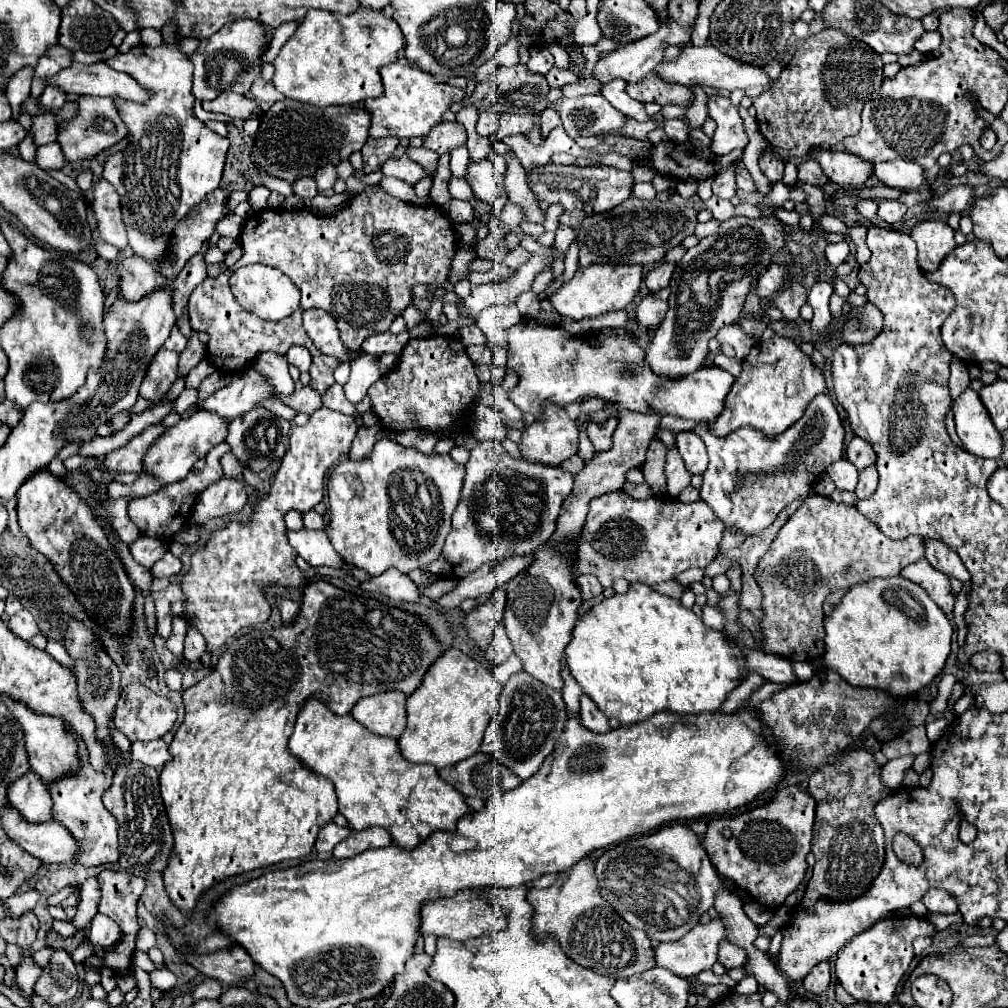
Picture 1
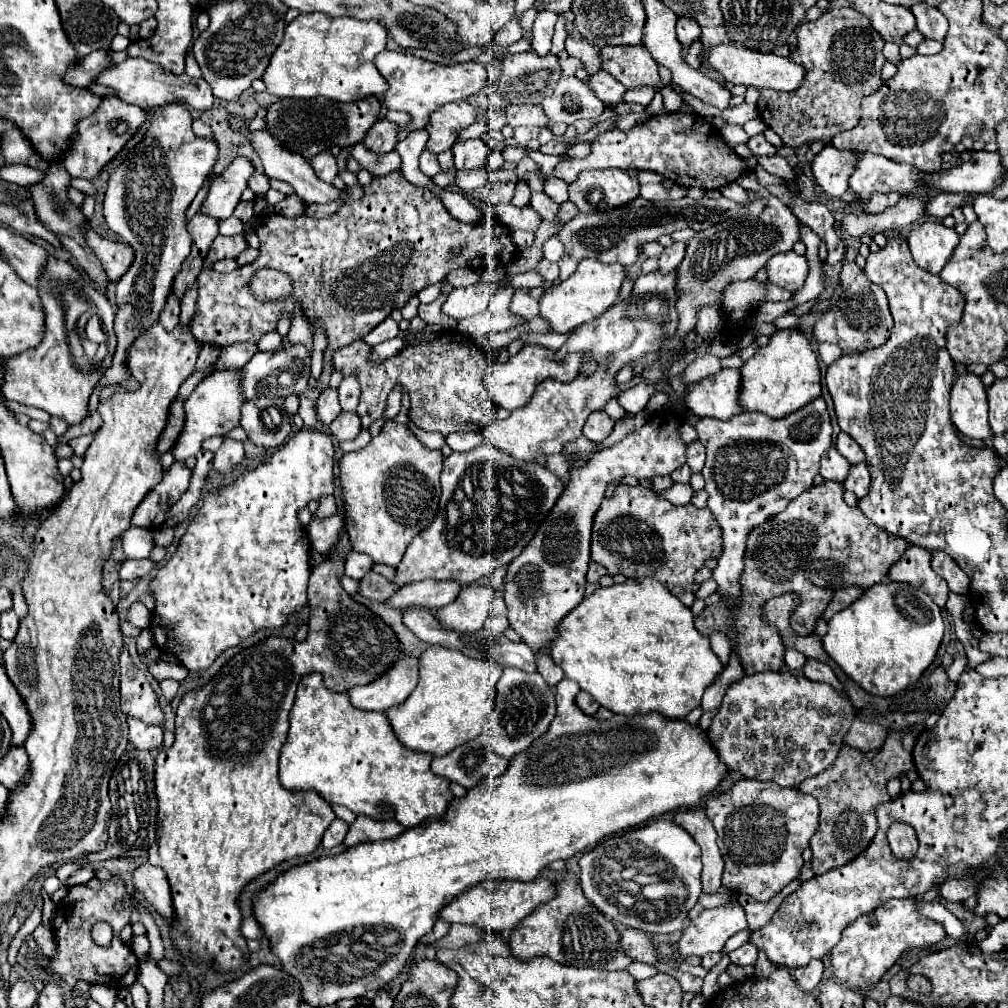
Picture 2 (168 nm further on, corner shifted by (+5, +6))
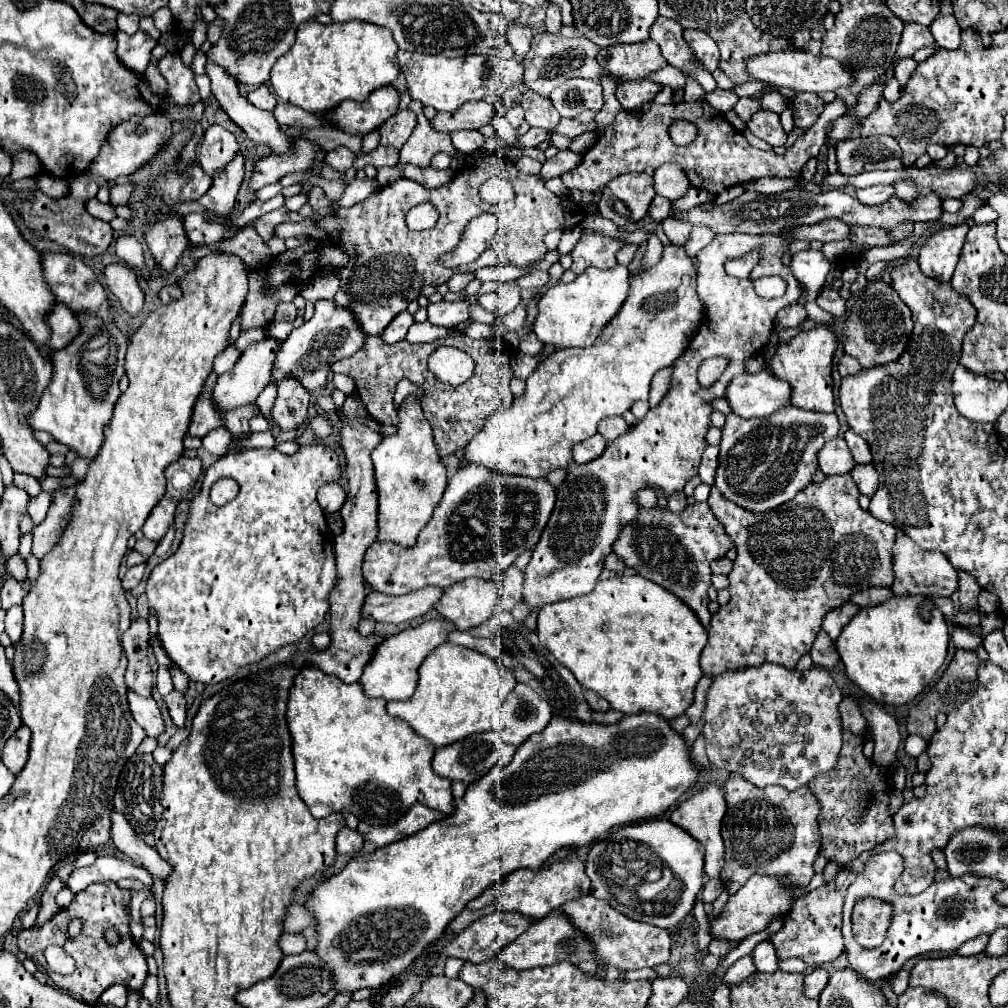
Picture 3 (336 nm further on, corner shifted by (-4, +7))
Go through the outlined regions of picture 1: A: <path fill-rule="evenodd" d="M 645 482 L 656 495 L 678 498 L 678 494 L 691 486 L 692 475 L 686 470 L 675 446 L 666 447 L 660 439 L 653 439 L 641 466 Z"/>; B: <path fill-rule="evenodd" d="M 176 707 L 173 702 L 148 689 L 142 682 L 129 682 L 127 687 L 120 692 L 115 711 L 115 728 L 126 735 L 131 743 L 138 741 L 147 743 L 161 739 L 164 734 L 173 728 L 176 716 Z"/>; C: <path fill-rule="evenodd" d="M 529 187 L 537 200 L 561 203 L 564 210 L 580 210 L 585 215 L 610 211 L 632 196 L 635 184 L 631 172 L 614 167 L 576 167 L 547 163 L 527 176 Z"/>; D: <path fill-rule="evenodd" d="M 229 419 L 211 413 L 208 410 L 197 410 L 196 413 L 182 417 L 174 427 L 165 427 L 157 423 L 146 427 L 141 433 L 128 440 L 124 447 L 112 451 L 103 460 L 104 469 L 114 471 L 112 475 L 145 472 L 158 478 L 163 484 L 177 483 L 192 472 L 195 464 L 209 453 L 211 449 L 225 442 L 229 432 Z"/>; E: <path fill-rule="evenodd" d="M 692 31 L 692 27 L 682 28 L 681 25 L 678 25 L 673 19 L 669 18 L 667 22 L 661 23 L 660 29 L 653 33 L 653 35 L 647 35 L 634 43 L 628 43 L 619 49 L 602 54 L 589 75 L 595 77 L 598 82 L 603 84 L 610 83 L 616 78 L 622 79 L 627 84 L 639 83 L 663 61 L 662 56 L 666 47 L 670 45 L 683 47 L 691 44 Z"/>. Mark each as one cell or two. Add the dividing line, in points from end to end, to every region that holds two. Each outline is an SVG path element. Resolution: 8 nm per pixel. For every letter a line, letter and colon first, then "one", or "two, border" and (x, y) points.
A: two, border (667, 447), (664, 453), (664, 475), (667, 495)
B: one
C: one
D: two, border (167, 429), (142, 457), (143, 471)
E: one

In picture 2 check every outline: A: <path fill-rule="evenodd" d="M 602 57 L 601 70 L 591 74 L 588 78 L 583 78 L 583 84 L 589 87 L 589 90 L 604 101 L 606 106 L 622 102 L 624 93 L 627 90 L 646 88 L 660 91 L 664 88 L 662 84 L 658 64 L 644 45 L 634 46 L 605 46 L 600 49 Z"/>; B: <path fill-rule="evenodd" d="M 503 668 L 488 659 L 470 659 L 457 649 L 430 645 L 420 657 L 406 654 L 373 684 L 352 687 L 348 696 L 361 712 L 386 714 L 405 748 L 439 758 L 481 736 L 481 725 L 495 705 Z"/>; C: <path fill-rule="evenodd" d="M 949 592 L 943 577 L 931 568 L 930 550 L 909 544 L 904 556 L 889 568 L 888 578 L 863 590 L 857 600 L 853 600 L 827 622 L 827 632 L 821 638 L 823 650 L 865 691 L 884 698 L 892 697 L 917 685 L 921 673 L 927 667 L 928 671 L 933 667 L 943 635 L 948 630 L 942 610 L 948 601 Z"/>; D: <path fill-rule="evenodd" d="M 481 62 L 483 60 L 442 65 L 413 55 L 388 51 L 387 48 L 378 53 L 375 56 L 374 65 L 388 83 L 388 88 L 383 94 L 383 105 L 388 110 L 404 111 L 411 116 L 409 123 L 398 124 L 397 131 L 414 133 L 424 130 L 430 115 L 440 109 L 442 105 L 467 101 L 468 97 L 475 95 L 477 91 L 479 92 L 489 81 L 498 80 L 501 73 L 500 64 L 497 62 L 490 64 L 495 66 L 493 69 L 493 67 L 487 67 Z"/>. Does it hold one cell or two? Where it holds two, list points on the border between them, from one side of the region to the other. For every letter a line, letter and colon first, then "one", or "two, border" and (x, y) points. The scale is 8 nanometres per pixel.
A: two, border (601, 70), (606, 70), (628, 89)
B: two, border (418, 657), (418, 680), (416, 685), (398, 707), (393, 707), (386, 714)
C: two, border (888, 578), (906, 582), (919, 588), (941, 610)
D: one

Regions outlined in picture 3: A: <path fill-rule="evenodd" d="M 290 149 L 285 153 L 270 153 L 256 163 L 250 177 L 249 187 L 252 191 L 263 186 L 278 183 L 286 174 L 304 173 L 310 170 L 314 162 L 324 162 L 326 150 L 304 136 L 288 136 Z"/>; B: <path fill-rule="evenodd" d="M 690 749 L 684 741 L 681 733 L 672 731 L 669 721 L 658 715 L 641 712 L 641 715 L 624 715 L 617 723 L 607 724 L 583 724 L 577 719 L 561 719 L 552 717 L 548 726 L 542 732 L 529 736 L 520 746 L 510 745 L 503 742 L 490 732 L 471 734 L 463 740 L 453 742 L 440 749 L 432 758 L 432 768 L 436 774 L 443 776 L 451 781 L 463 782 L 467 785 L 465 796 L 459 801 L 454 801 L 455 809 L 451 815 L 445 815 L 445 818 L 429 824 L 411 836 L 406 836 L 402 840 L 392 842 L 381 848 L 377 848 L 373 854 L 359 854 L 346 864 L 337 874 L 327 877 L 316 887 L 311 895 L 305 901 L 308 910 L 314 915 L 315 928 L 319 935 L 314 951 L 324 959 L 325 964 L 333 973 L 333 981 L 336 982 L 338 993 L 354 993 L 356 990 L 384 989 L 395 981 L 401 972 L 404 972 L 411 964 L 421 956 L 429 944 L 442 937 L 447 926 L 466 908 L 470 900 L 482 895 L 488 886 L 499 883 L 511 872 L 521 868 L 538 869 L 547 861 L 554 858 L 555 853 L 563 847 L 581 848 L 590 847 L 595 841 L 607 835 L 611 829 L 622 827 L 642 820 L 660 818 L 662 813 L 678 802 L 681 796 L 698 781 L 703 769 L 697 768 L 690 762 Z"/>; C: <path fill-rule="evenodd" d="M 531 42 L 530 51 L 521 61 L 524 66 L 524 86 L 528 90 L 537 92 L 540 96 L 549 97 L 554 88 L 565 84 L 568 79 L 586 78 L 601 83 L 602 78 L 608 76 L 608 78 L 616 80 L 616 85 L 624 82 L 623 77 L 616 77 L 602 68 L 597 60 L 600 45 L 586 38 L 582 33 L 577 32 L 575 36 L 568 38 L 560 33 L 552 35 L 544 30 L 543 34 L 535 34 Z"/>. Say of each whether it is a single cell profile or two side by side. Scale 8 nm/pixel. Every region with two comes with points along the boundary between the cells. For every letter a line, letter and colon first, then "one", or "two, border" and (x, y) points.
A: one
B: two, border (517, 746), (510, 761), (494, 765), (479, 778), (467, 785)
C: one

